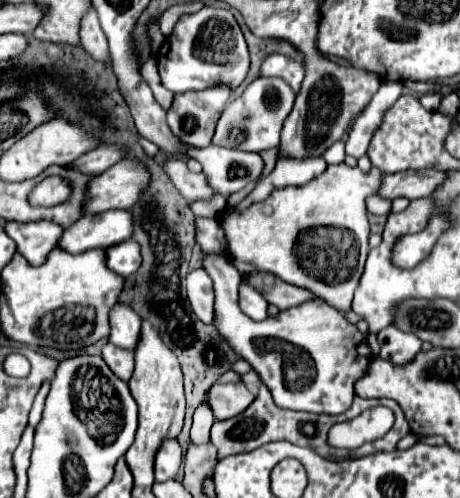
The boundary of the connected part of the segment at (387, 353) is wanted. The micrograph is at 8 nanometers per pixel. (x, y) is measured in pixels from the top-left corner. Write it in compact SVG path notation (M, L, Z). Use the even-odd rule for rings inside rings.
M393 325L381 329L377 333L379 341L379 355L381 359L393 363L393 365L405 365L415 359L415 355L421 351L421 339L417 339L413 333L405 333Z

